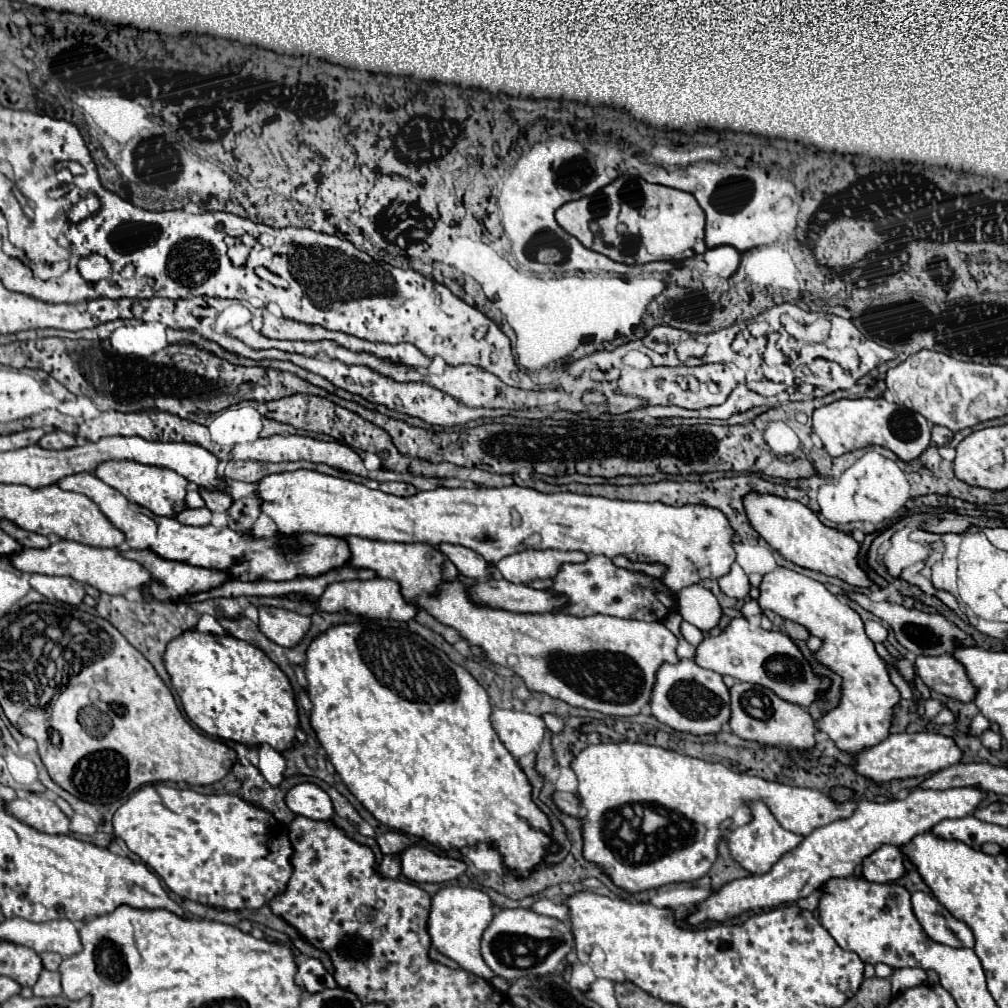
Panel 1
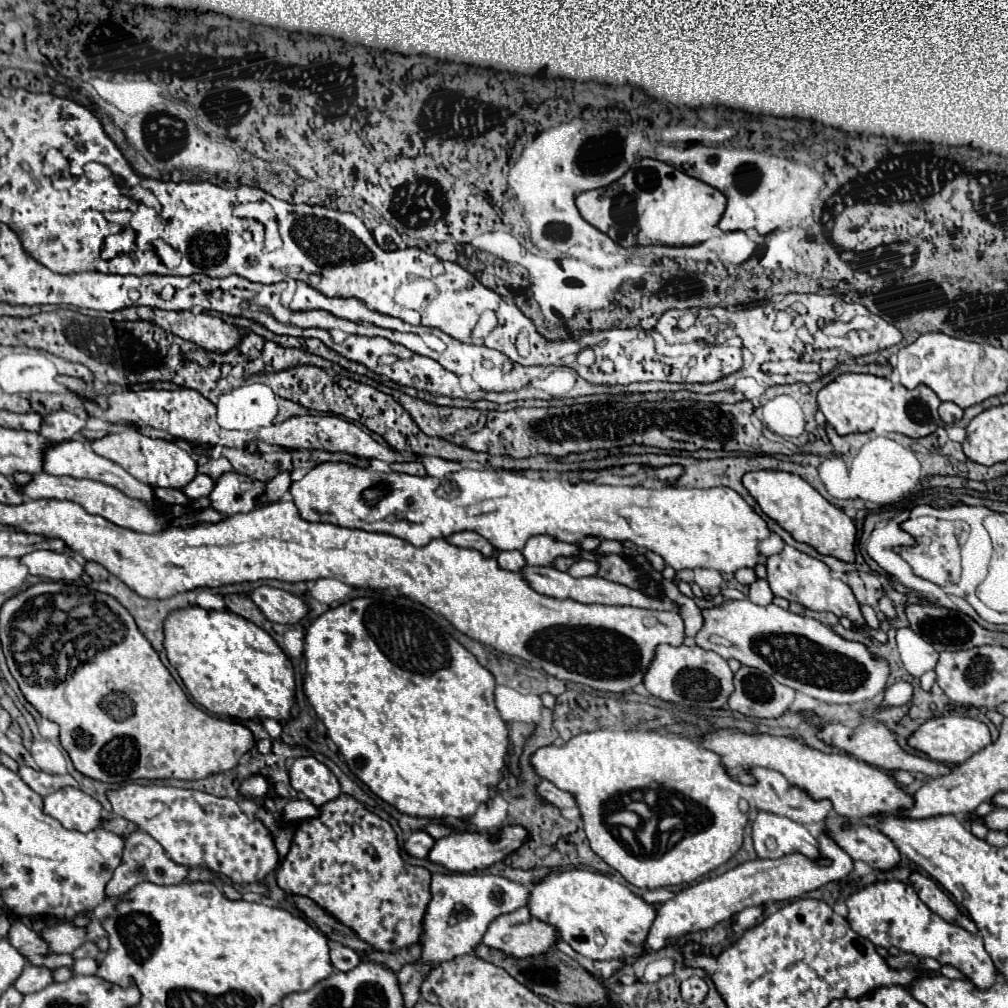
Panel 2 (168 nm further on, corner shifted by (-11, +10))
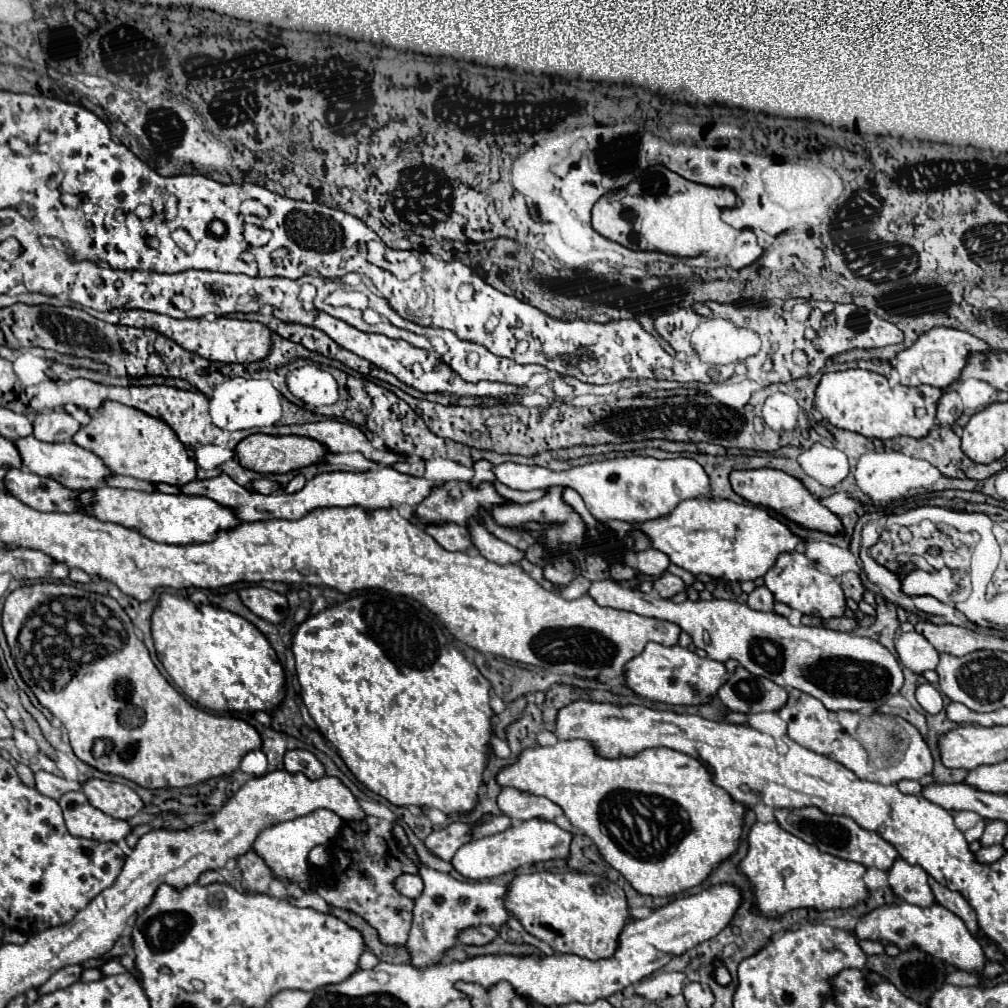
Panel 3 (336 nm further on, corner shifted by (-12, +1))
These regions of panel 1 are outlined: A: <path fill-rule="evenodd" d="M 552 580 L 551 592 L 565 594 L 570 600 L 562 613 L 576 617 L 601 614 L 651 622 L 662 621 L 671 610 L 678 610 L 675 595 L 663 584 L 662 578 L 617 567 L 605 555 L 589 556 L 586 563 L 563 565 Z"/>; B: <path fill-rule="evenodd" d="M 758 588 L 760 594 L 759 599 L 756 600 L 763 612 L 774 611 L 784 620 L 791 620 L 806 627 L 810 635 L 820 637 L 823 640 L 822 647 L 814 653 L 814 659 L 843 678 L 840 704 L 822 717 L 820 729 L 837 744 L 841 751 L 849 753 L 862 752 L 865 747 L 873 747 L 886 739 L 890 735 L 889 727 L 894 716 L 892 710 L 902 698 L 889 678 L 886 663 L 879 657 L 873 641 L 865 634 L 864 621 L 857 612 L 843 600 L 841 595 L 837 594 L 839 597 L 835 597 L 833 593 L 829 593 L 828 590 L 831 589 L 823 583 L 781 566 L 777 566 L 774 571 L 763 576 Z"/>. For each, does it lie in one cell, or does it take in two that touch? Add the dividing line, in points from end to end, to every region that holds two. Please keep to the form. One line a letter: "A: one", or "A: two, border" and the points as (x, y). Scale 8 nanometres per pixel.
A: one
B: one

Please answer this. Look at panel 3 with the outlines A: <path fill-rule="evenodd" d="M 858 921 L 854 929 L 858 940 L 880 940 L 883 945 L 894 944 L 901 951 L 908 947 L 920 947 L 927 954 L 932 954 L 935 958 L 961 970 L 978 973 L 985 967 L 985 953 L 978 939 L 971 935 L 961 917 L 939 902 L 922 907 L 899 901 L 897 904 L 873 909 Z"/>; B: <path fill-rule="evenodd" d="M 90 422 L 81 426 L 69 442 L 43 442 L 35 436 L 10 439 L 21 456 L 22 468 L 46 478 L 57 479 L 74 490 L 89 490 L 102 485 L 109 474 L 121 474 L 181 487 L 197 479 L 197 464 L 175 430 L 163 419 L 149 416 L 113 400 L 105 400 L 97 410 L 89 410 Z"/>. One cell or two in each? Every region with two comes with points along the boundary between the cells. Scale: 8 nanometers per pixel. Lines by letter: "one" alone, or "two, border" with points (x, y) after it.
A: one
B: two, border (71, 441), (92, 451), (111, 472)

